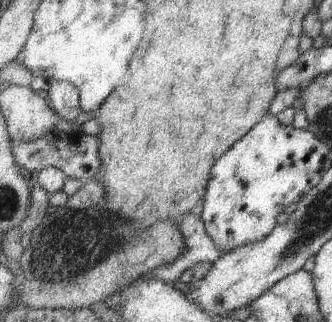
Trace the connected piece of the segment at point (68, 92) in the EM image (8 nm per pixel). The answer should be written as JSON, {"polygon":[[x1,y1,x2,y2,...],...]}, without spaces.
{"polygon":[[53,81,49,83,47,92,47,102,57,117,69,122,79,118,83,110,79,92,73,84,66,81]]}

